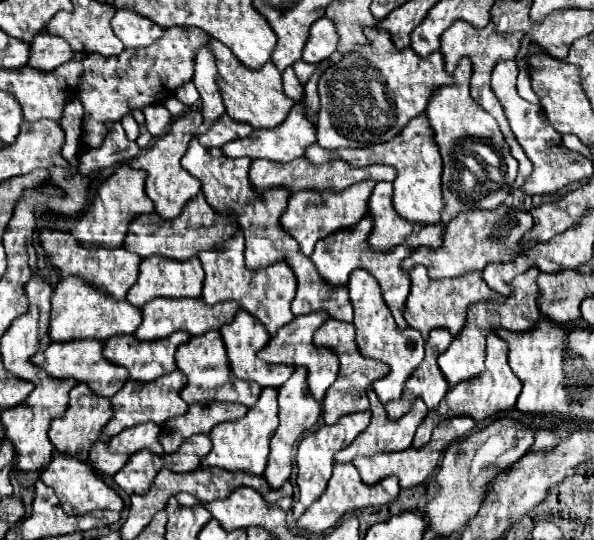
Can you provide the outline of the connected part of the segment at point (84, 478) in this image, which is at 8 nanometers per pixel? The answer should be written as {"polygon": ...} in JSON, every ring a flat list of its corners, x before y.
{"polygon":[[54,456,50,460,50,464,46,466,46,470,40,474,40,480,54,488,60,506,66,514,86,514,92,510,116,510,120,512,124,508,122,498,110,488,106,486,100,478,96,478,96,474,92,474,92,466,84,464,84,462,76,462,74,458,68,456]]}

